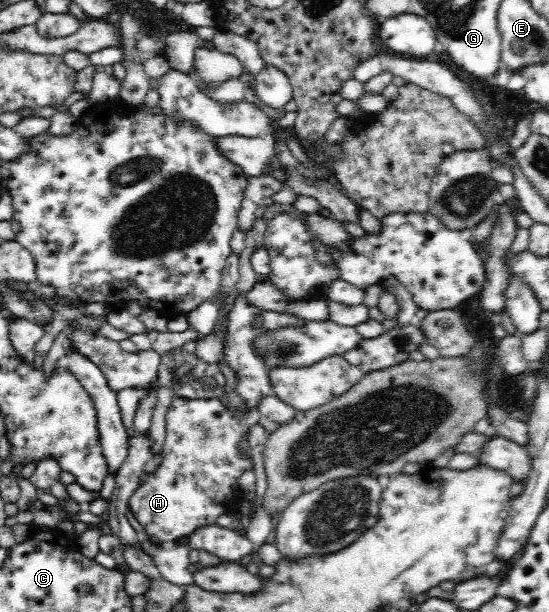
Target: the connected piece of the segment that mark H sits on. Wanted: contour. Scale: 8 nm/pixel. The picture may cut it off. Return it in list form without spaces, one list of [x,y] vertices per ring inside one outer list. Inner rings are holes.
[[[174,398],[167,411],[165,458],[129,500],[129,509],[143,526],[143,532],[150,542],[170,545],[182,536],[189,536],[201,526],[214,525],[218,516],[239,514],[243,495],[238,486],[238,478],[246,470],[253,470],[250,454],[241,452],[241,440],[247,439],[250,428],[258,423],[261,417],[256,409],[238,413],[226,407],[222,398]]]

